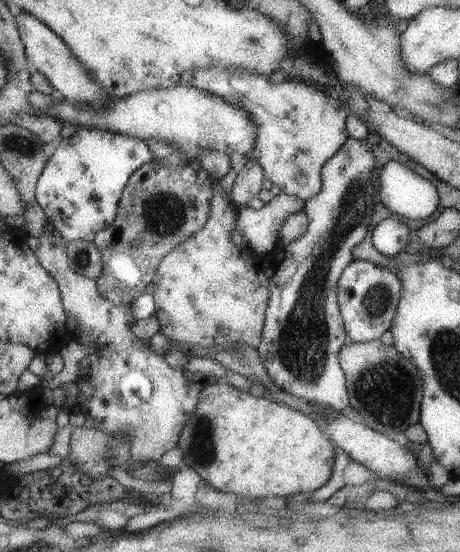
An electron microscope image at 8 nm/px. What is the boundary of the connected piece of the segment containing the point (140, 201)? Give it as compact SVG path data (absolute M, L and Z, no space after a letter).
M173 153L162 159L156 158L134 172L125 187L118 208L119 215L96 236L95 242L104 262L103 274L96 280L102 295L116 305L133 304L145 292L147 284L153 282L162 260L205 224L209 218L213 194L211 176L197 159L187 158L183 154Z

